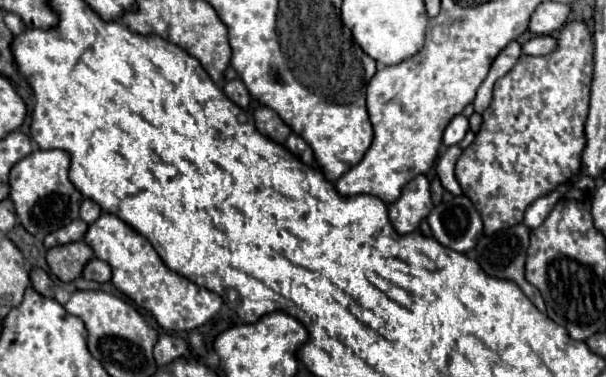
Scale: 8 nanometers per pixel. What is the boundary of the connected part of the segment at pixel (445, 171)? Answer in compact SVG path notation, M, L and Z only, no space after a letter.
M449 146L443 152L443 156L439 158L439 162L437 162L437 176L439 176L441 184L443 184L443 188L449 190L455 196L463 193L457 178L455 178L455 162L457 162L459 156L461 156L461 148L459 146Z

